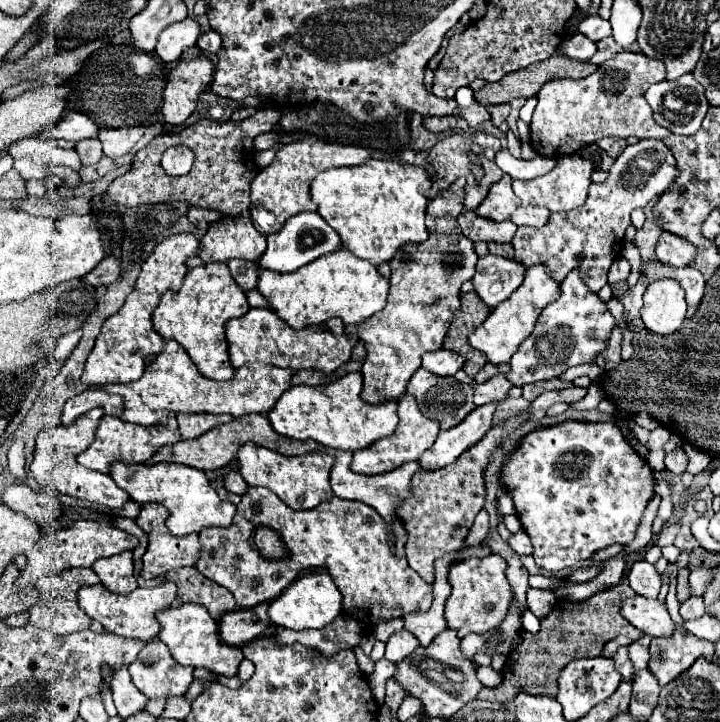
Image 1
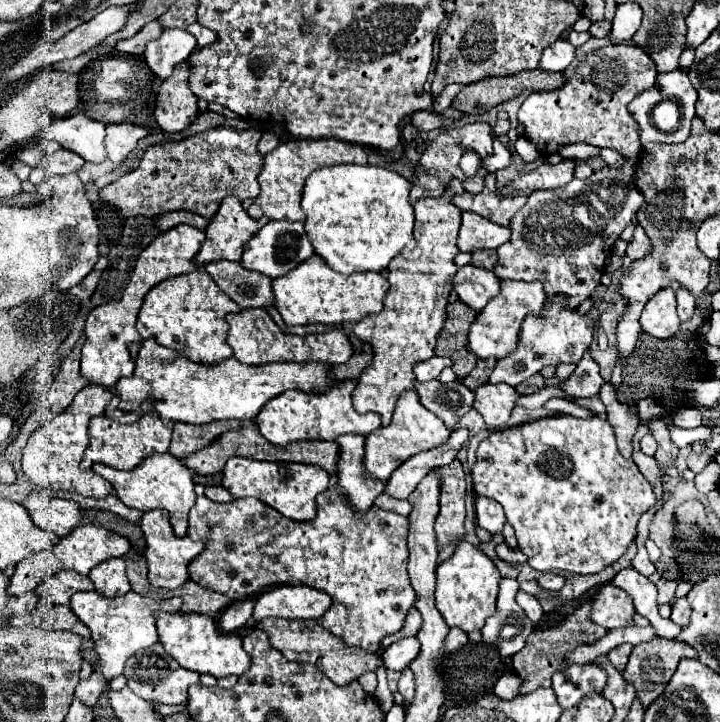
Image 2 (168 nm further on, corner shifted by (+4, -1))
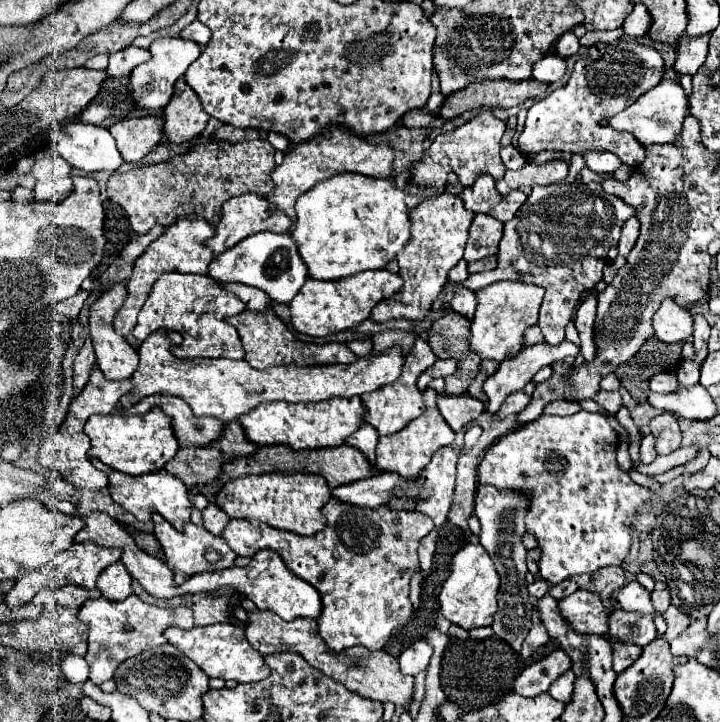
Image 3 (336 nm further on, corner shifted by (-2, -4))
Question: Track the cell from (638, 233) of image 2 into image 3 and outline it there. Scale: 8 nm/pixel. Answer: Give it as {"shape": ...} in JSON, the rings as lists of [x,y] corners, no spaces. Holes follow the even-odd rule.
{"shape":[[[633,217],[631,221],[627,221],[627,225],[623,227],[623,233],[621,233],[621,239],[619,239],[619,255],[627,257],[631,253],[631,249],[635,247],[639,239],[639,219]]]}

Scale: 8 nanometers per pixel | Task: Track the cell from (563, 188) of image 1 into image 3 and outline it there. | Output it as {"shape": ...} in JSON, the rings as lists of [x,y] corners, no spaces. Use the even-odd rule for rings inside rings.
{"shape":[[[547,161],[543,165],[525,163],[519,171],[507,171],[503,181],[511,189],[519,189],[523,185],[535,187],[535,185],[553,185],[559,181],[565,181],[569,175],[569,165],[565,161]]]}

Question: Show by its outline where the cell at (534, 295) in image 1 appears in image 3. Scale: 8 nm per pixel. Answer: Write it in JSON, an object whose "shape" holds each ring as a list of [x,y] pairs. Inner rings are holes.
{"shape":[[[501,281],[477,291],[477,311],[471,321],[471,349],[481,359],[503,361],[511,353],[517,353],[523,345],[523,333],[531,325],[537,325],[539,307],[543,301],[543,289],[537,285]]]}

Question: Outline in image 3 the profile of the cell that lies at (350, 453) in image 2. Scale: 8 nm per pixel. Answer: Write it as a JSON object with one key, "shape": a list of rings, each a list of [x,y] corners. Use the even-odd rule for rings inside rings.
{"shape":[[[369,423],[363,425],[363,429],[359,429],[359,433],[353,433],[351,437],[347,437],[347,445],[359,449],[367,461],[375,467],[375,447],[377,447],[377,439],[379,439],[379,433],[375,427],[371,427]]]}

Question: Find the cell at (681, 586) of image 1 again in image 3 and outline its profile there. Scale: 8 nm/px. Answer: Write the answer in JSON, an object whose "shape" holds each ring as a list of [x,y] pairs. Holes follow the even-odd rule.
{"shape":[[[667,589],[663,591],[653,591],[651,593],[651,599],[653,599],[653,605],[657,609],[657,613],[663,613],[667,609],[667,605],[671,605],[671,595]]]}

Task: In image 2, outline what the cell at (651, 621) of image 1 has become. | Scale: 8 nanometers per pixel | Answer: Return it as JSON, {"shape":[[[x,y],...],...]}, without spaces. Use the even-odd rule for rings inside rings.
{"shape":[[[605,584],[593,596],[591,622],[597,622],[603,628],[623,628],[633,626],[633,602],[629,594],[615,588],[613,584]]]}

